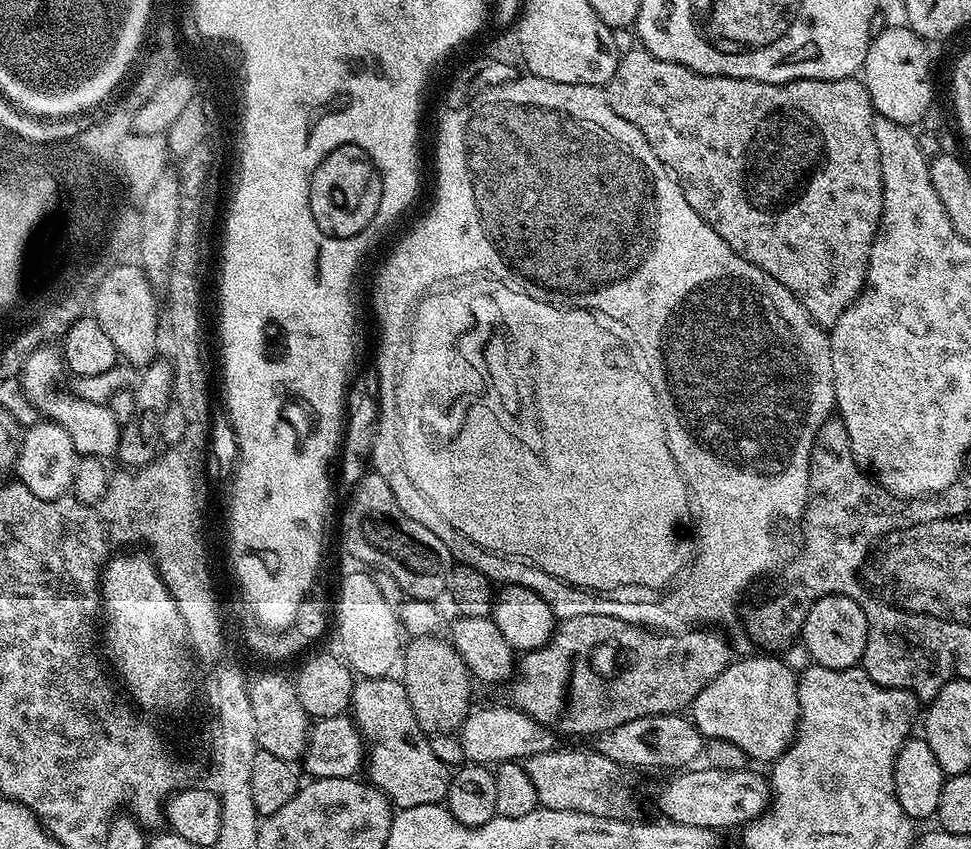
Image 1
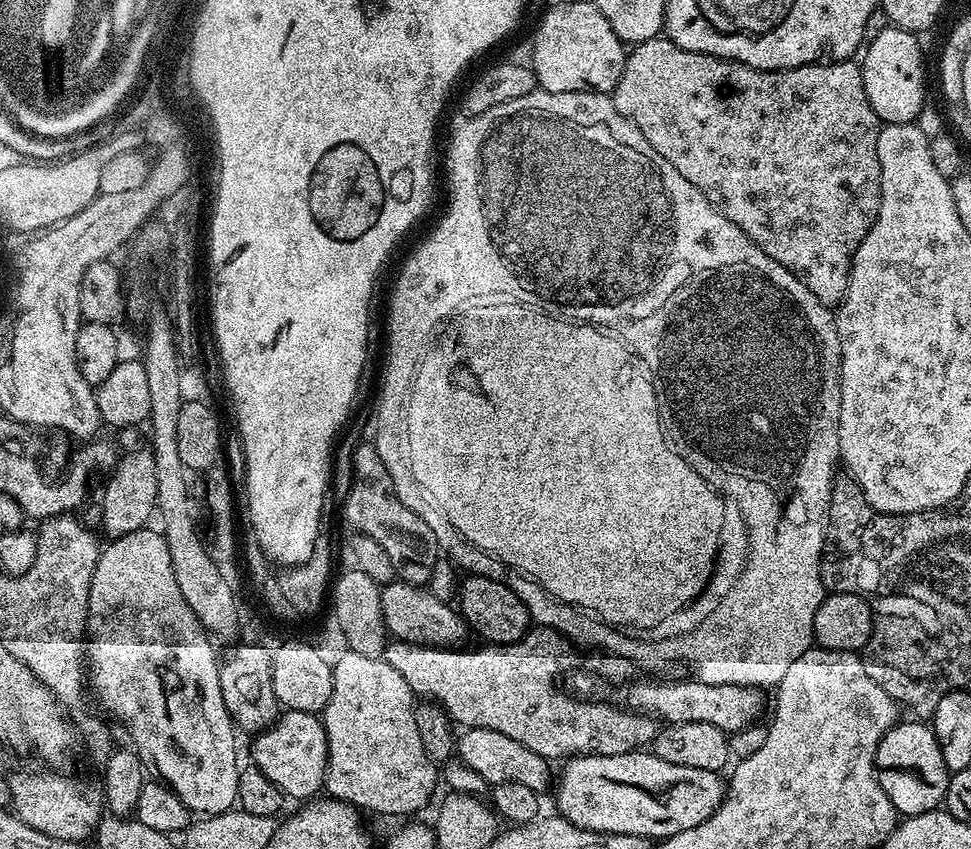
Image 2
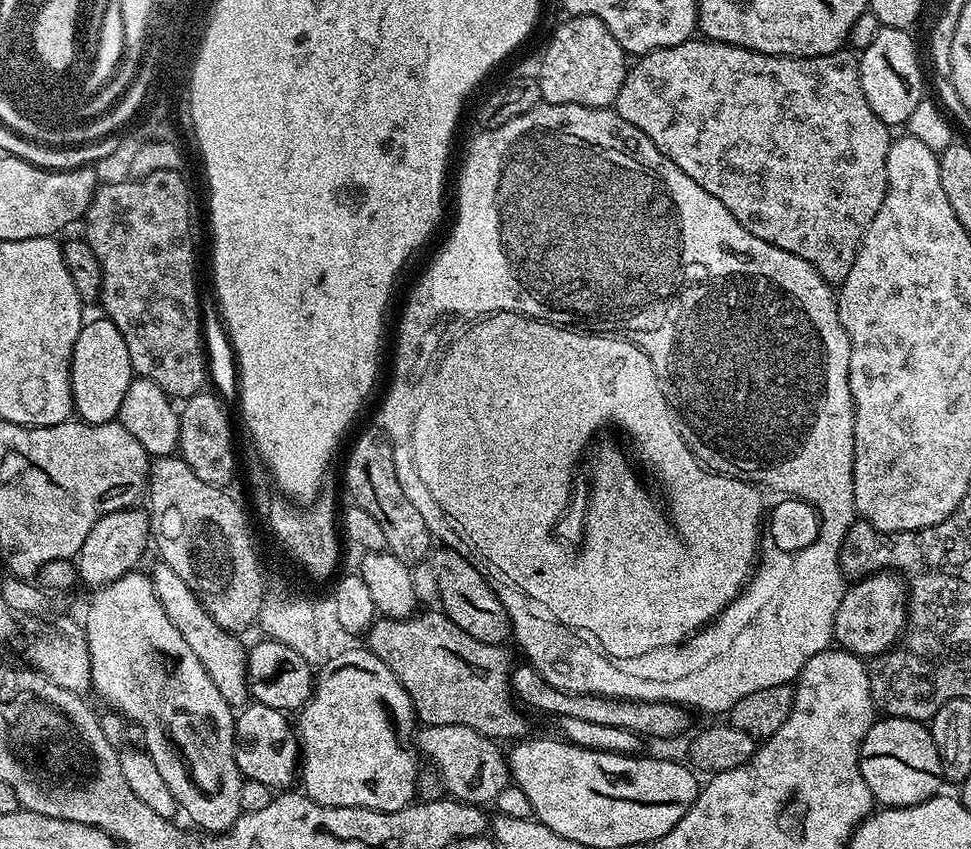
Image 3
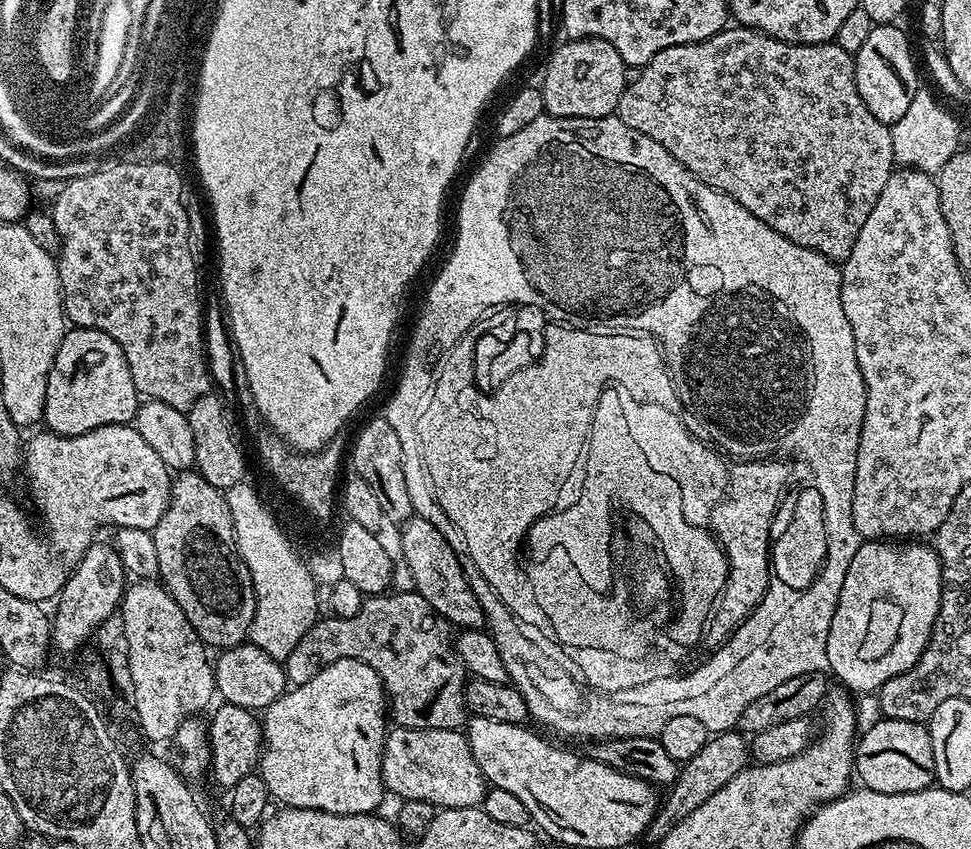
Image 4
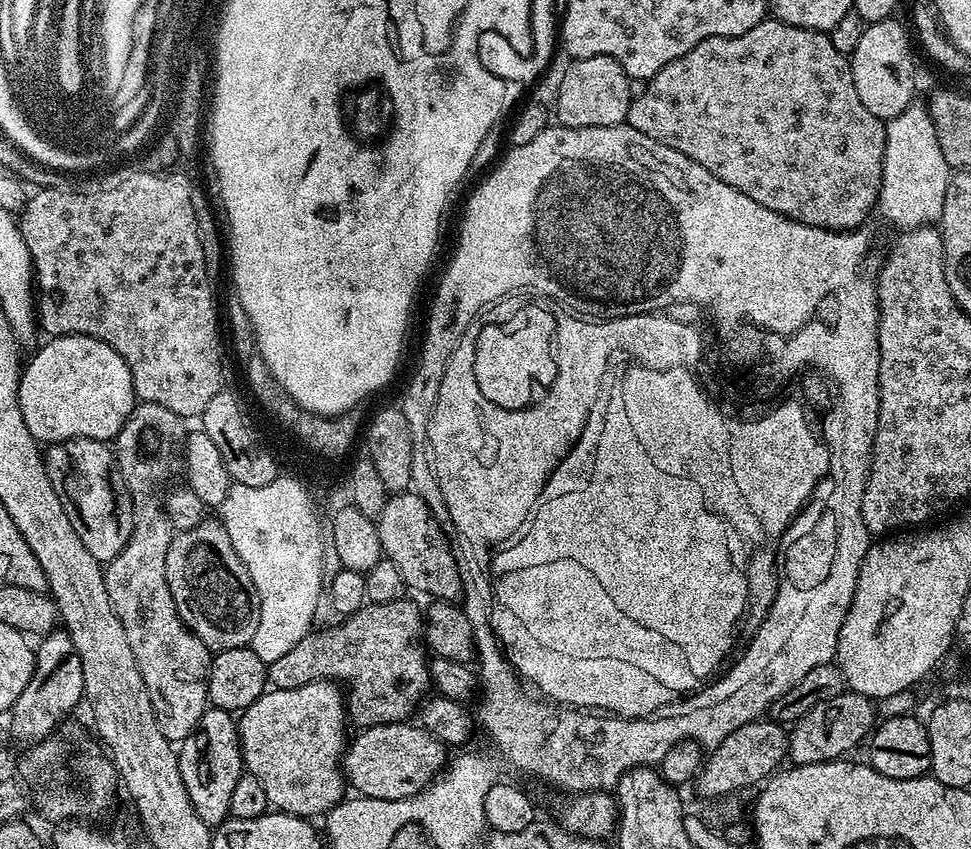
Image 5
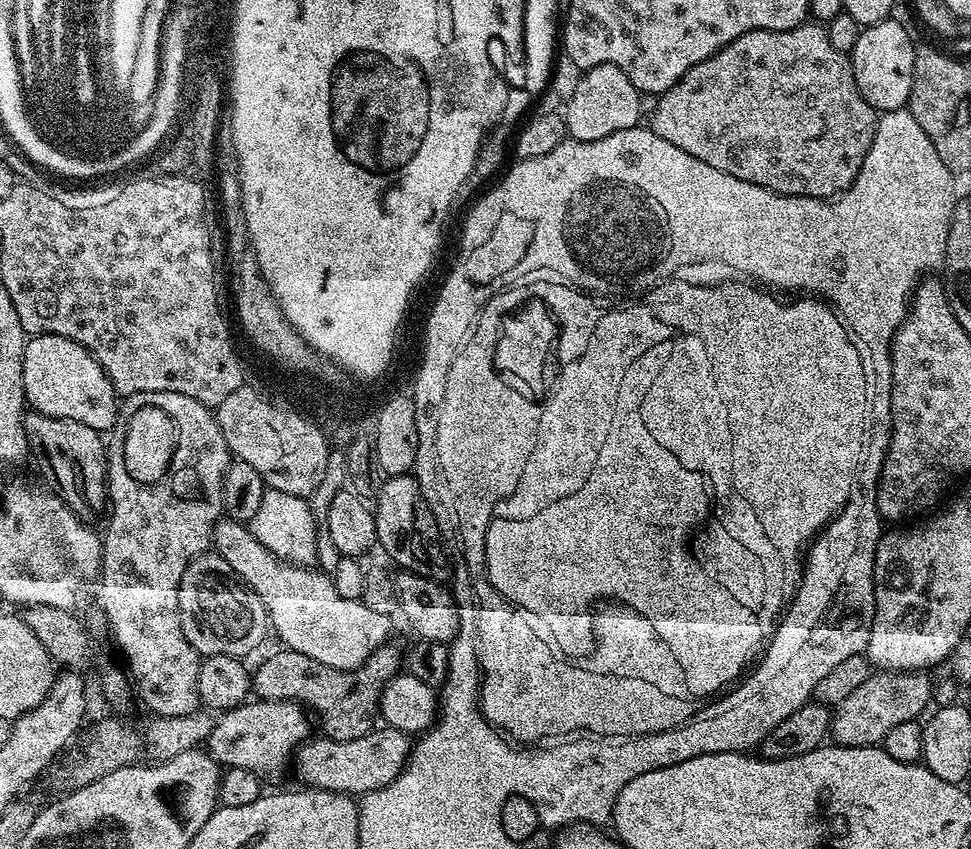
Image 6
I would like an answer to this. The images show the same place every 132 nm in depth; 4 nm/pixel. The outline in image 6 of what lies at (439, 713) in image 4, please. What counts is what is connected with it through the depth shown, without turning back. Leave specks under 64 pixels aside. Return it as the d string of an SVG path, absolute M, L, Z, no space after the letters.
M389 642L374 650L368 661L353 672L322 666L306 658L306 654L279 650L254 668L251 673L252 692L261 700L292 700L311 710L314 716L316 711L320 728L324 731L321 733L329 740L350 742L354 738L362 738L373 731L377 723L382 690L401 671L402 652L394 644Z

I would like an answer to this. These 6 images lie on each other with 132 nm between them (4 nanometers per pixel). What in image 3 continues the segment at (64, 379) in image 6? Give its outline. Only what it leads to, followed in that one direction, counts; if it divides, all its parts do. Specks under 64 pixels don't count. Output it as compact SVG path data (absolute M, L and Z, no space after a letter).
M89 319L81 327L72 347L72 407L75 415L85 424L106 424L115 421L119 417L116 415L119 414L124 399L128 396L128 387L132 388L134 384L130 350L126 350L126 338L122 338L118 326L114 326L112 320L99 319Z

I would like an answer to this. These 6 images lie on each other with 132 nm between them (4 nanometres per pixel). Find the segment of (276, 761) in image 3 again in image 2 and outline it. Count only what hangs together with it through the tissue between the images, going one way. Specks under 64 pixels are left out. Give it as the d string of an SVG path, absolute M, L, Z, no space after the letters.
M285 711L271 728L259 733L253 740L256 741L252 744L251 763L262 770L262 774L269 776L274 786L281 788L289 801L311 801L319 793L316 791L325 787L328 774L328 735L324 729L324 721L317 713Z

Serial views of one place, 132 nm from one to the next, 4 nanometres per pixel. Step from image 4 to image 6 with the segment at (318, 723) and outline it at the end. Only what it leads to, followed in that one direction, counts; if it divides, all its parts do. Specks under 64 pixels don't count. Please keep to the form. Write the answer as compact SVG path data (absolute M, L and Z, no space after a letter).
M253 699L215 717L206 750L224 768L254 770L262 778L268 778L287 764L289 767L296 749L309 739L307 715L309 713L292 700Z

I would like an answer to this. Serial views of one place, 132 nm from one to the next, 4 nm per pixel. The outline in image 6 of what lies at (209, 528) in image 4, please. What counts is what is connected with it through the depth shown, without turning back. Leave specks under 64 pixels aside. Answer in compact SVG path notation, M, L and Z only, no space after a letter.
M207 552L188 563L178 590L180 625L186 640L201 657L246 658L269 635L268 613L261 600L234 574L230 564L215 552Z

